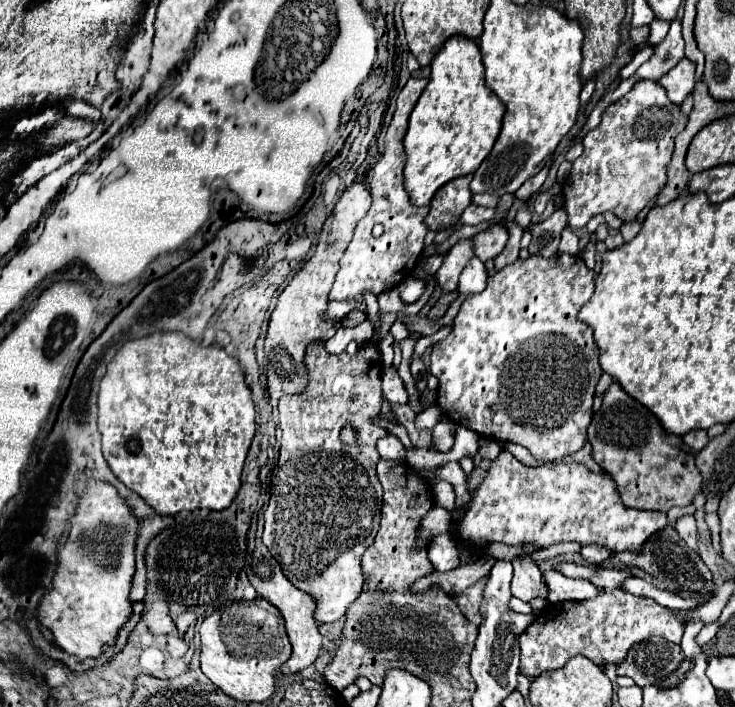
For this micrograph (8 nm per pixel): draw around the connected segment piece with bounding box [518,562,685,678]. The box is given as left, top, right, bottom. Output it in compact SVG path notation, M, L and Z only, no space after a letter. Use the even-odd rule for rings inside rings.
M560 562L554 566L556 572L568 578L584 578L600 588L596 598L582 602L558 602L546 606L536 620L522 632L520 644L520 674L536 678L546 670L560 670L572 656L586 656L596 666L620 664L632 644L648 640L650 636L660 636L668 642L680 644L685 626L668 608L656 604L652 598L640 598L624 590L624 580L630 578L626 570L606 568L606 566L580 566L574 562Z

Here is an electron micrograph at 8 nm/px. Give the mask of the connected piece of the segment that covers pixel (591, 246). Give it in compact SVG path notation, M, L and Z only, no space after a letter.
M593 233L582 255L586 266L591 270L594 269L596 263L596 242L596 233Z

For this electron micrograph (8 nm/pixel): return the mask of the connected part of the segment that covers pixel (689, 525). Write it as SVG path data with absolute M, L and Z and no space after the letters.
M684 516L680 518L676 524L674 524L676 532L682 536L682 540L692 548L692 550L698 550L696 546L696 524L694 524L694 518L692 516Z

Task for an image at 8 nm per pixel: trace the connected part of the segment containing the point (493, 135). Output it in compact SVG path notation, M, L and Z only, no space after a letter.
M464 36L446 40L430 68L430 82L410 114L404 136L404 188L416 206L428 206L438 188L452 178L472 174L482 164L498 138L504 116L504 104L484 84L482 54L472 40Z

